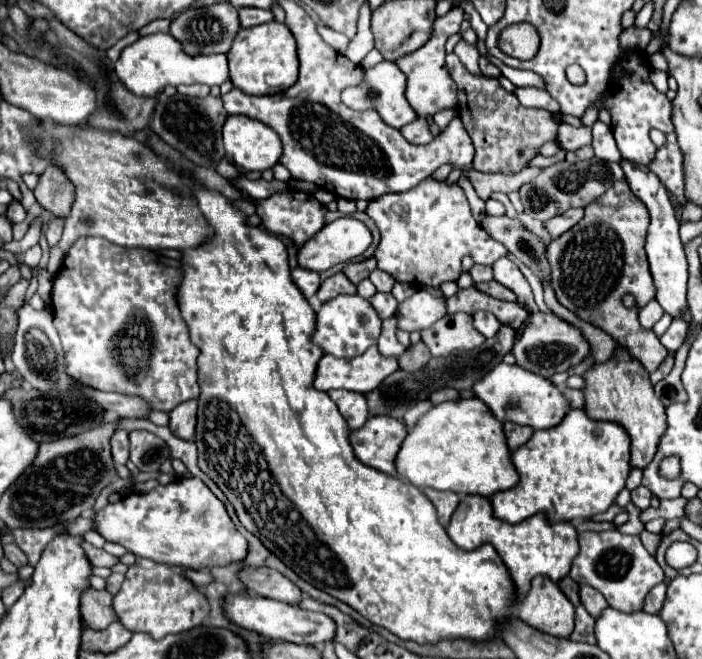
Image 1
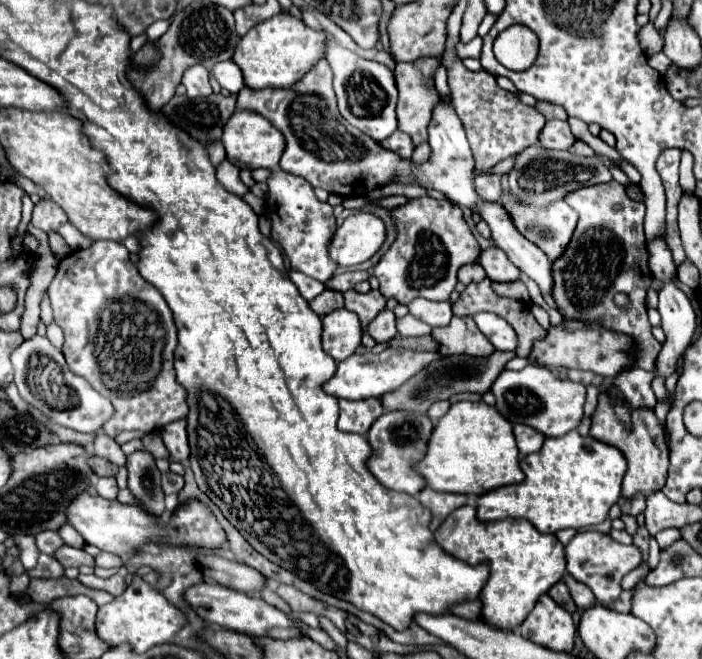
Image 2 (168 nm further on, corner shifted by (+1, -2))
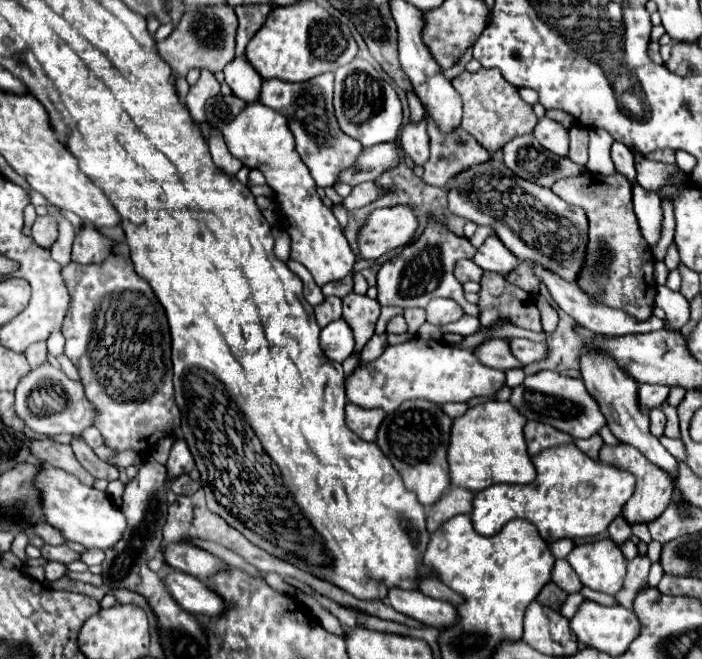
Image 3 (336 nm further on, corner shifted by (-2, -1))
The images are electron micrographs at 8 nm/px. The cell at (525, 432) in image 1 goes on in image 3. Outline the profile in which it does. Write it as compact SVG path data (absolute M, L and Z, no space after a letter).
M528 421L524 427L524 435L526 435L530 457L536 457L544 449L550 449L556 445L566 445L566 443L574 441L568 433L562 433L554 427L538 423L538 421Z

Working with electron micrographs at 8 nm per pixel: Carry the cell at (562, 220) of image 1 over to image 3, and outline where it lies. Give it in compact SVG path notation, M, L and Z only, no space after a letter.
M490 159L448 181L448 209L466 221L490 227L518 261L538 263L564 281L576 283L588 245L588 219L582 207L562 201L542 185L516 177L502 161Z

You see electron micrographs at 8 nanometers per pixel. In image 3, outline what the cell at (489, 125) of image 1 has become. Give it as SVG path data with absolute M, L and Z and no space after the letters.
M480 69L476 73L464 71L452 79L452 85L460 93L464 103L464 117L460 127L472 133L472 137L476 137L476 141L480 141L480 145L484 145L484 149L488 149L490 153L502 149L504 141L534 131L538 119L532 111L532 105L520 99L518 89L512 87L498 69Z

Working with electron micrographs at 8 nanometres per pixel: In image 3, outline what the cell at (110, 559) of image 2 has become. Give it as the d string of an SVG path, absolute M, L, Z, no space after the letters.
M100 549L84 551L84 553L80 555L80 561L82 561L82 563L86 563L88 567L92 567L92 565L100 565L100 563L104 561L104 551L100 551Z

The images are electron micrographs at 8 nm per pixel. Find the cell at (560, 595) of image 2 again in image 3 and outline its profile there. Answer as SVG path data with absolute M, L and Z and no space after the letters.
M550 581L550 583L546 583L546 585L542 587L542 591L538 593L536 601L538 601L540 605L550 607L550 609L560 609L560 605L564 603L564 597L568 597L568 595Z

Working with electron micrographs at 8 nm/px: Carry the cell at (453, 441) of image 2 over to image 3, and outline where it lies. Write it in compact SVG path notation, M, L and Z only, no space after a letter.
M488 401L470 407L466 415L454 419L448 447L452 485L478 493L496 483L532 483L536 479L536 469L526 451L524 425L526 419L522 417L522 413L516 411L510 401Z

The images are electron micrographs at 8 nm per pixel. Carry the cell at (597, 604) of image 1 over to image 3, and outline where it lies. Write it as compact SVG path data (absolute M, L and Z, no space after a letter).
M558 559L552 567L552 581L564 589L566 593L578 593L582 589L580 579L576 577L574 569L570 567L570 563L566 559Z

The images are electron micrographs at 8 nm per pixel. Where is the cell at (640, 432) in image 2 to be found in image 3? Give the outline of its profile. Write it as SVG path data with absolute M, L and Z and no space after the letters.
M620 443L618 447L608 447L604 445L602 451L600 451L600 459L606 463L606 465L612 465L612 467L618 467L622 471L628 471L636 477L636 489L634 489L634 495L630 497L630 501L624 505L624 511L622 511L622 517L630 523L630 525L636 525L636 523L650 523L654 519L660 517L660 513L664 513L666 505L672 501L672 489L674 489L674 481L672 477L668 477L668 473L664 473L662 469L656 469L656 465L652 465L648 459L640 457L640 453L636 453L636 449Z

